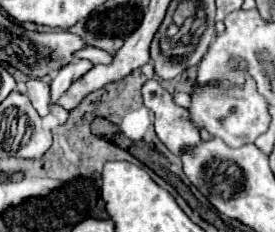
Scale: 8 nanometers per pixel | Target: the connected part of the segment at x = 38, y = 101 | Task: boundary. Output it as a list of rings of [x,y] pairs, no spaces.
[[[28,79],[26,81],[28,87],[28,99],[34,105],[34,109],[38,111],[40,117],[46,117],[50,111],[50,89],[42,79]]]

